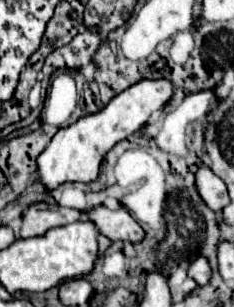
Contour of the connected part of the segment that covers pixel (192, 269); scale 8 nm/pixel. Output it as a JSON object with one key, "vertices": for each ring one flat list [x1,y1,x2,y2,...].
{"vertices":[[197,256,195,260,191,260,187,276,193,278,197,284,207,284,211,280,211,264,205,256]]}

